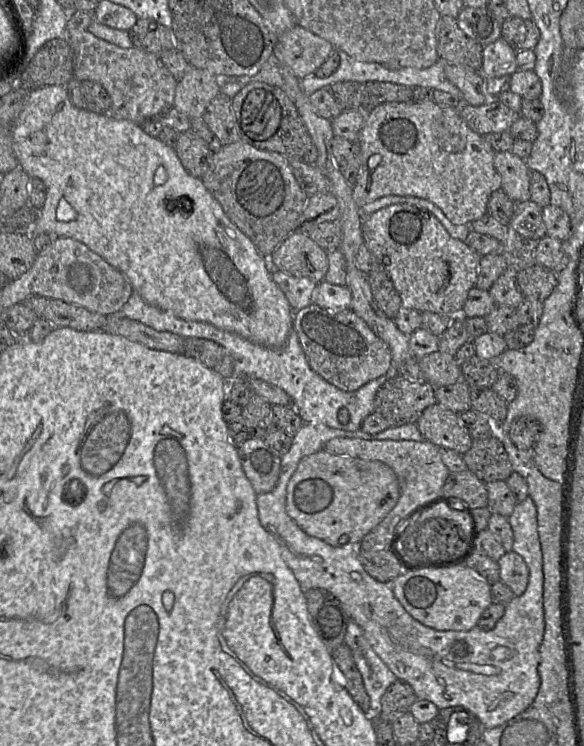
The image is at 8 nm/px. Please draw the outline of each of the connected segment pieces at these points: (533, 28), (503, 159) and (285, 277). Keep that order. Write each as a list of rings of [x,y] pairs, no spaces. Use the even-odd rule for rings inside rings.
[[[510,17],[502,24],[501,38],[516,52],[534,50],[540,39],[540,30],[532,18]]]
[[[511,151],[496,152],[494,166],[501,177],[501,189],[514,202],[530,199],[530,168]]]
[[[281,270],[272,272],[272,278],[286,296],[293,312],[312,304],[312,294],[319,282],[308,277],[296,277]]]

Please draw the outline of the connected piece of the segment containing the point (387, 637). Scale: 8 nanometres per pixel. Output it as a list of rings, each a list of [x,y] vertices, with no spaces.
[[[303,423],[292,439],[289,451],[281,456],[281,470],[276,486],[270,492],[257,495],[256,499],[261,525],[279,544],[282,557],[302,590],[307,592],[314,588],[322,588],[333,593],[341,601],[351,620],[361,627],[373,651],[397,679],[408,683],[413,688],[417,699],[430,701],[438,709],[451,706],[464,707],[474,715],[484,729],[500,726],[525,711],[534,701],[540,687],[539,647],[544,635],[542,550],[538,535],[537,512],[533,500],[527,497],[525,500],[517,502],[508,517],[513,532],[512,551],[523,558],[529,571],[528,584],[524,593],[514,596],[505,605],[503,617],[492,630],[485,631],[476,626],[469,631],[438,631],[414,619],[397,599],[390,583],[379,582],[366,572],[359,557],[359,545],[332,546],[306,534],[287,514],[286,488],[300,460],[321,450],[329,440],[336,437],[394,441],[424,440],[415,423],[390,427],[377,434],[369,434],[361,430],[336,429],[323,424]]]

